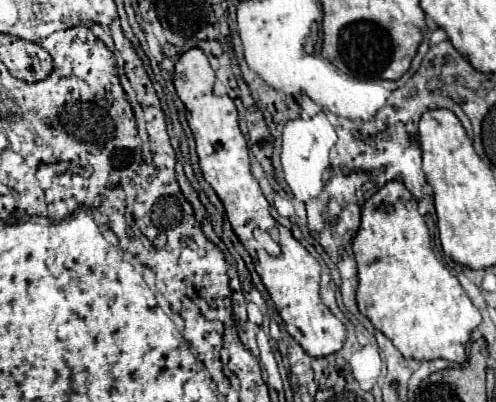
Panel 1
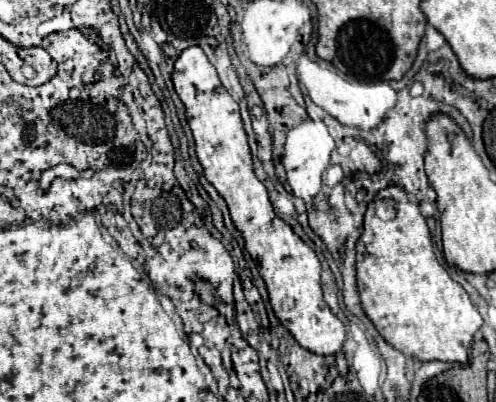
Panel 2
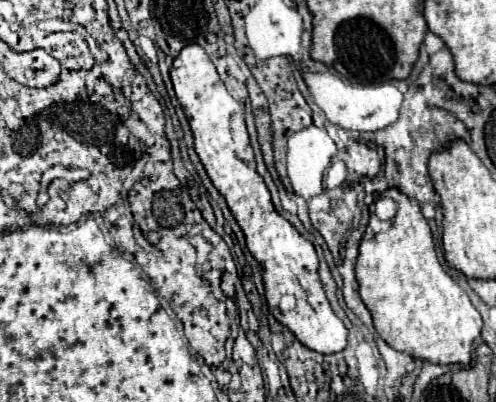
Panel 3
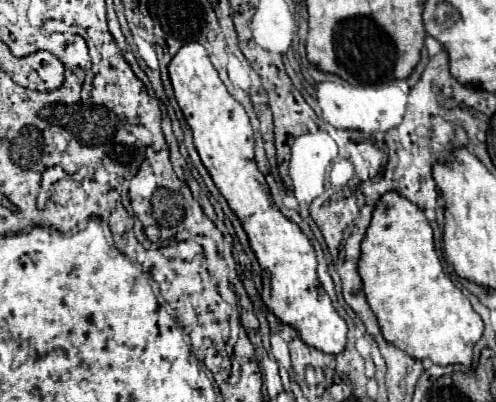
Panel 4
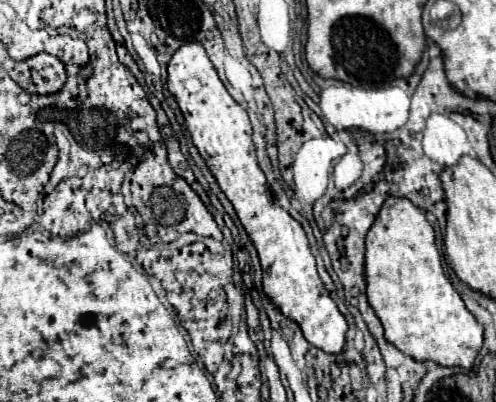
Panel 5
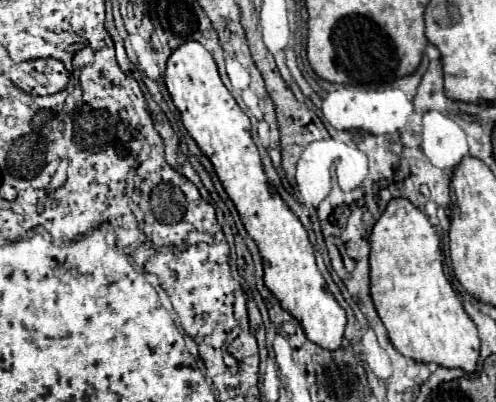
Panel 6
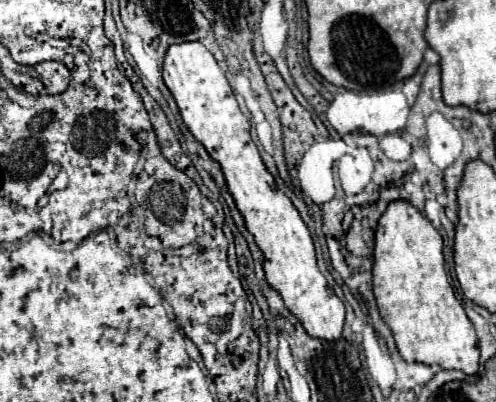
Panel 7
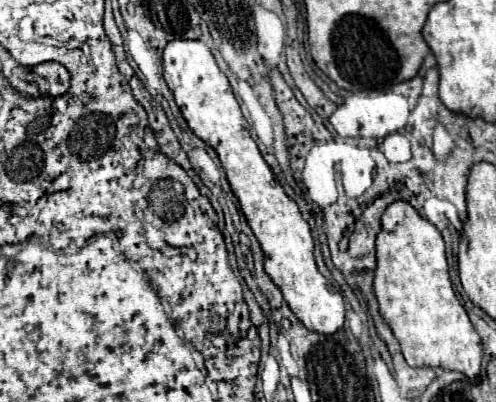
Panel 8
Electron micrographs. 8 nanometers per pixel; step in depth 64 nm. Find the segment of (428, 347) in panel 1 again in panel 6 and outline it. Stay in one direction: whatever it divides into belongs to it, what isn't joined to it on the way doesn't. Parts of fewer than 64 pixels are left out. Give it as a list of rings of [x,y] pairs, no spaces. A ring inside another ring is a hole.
[[[394,198],[388,202],[384,214],[376,222],[370,236],[370,292],[380,320],[384,322],[394,348],[416,362],[436,362],[442,368],[460,368],[468,374],[476,370],[480,340],[476,324],[464,312],[460,298],[452,290],[442,268],[440,236],[428,222],[428,216],[420,212],[412,202],[404,198]]]

